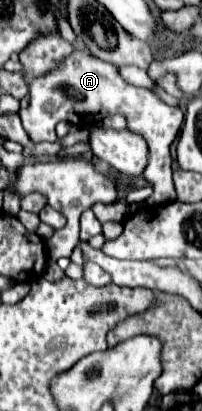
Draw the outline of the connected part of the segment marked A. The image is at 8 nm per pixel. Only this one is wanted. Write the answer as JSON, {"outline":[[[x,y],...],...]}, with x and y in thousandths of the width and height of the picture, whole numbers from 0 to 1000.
{"outline":[[[356,127],[347,136],[297,146],[277,165],[168,190],[139,219],[149,219],[149,253],[129,268],[99,268],[99,287],[119,287],[119,316],[139,321],[168,350],[277,345],[267,311],[287,297],[337,297],[366,307],[446,307],[446,297],[485,297],[515,282],[604,277],[624,287],[634,316],[713,331],[743,360],[743,389],[713,414],[713,433],[752,443],[762,472],[733,482],[733,496],[792,501],[871,487],[842,409],[851,399],[842,350],[871,341],[911,292],[911,273],[881,258],[832,258],[802,243],[782,243],[743,219],[614,200],[574,161],[485,146],[426,127]]]}

